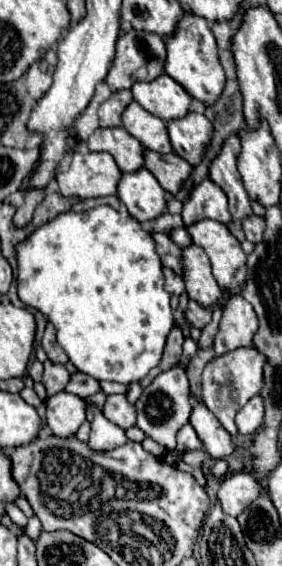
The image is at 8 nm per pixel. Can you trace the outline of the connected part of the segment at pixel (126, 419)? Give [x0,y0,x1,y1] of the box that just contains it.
[103,395,137,431]

